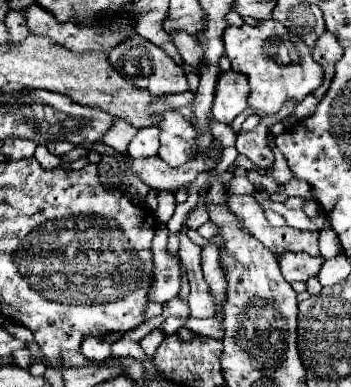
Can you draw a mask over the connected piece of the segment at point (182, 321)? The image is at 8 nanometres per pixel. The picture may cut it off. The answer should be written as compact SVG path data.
M168 317L162 324L164 333L166 333L166 335L172 335L172 333L176 333L178 329L186 327L186 319L188 319L188 317Z

